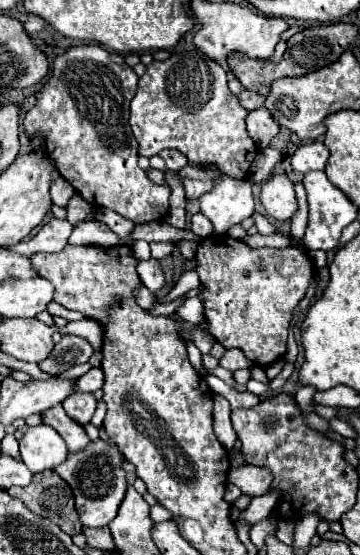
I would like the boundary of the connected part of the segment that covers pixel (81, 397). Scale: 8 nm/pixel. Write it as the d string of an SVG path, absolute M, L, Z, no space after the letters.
M79 391L79 393L73 393L71 399L63 401L63 407L65 407L67 415L69 415L73 421L85 425L85 423L91 421L91 417L93 417L93 413L95 413L97 399L95 399L93 393L81 393L81 391Z

